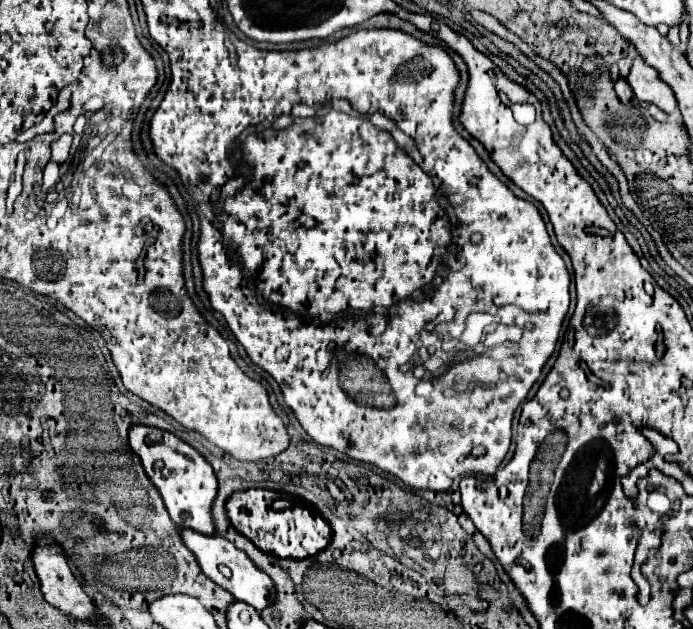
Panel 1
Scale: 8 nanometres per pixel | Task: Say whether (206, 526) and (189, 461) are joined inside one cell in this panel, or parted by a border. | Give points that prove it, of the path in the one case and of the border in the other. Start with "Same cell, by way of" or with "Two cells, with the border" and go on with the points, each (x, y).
Same cell, by way of (193, 495)

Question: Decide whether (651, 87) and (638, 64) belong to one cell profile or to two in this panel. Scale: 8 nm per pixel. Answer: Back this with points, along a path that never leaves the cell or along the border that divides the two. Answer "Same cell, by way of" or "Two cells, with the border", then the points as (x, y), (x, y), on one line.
Same cell, by way of (644, 84)

